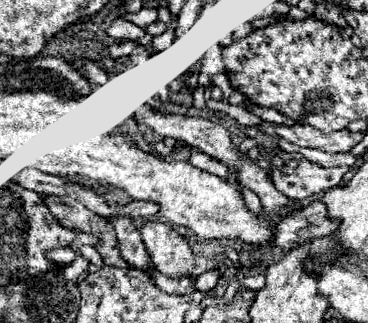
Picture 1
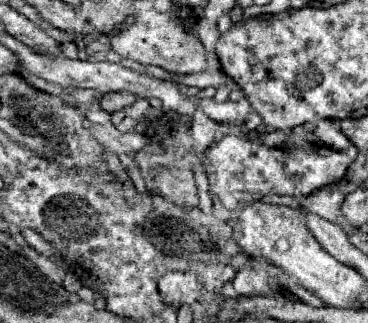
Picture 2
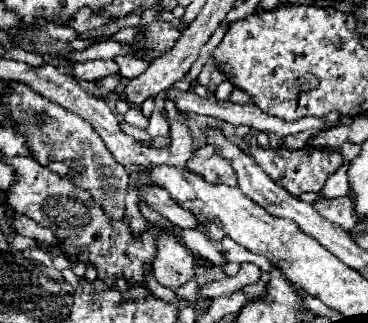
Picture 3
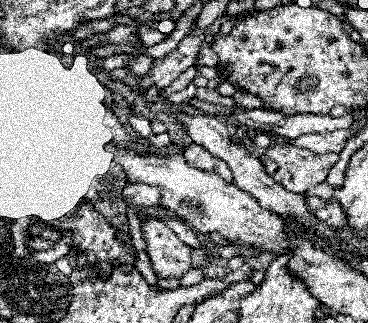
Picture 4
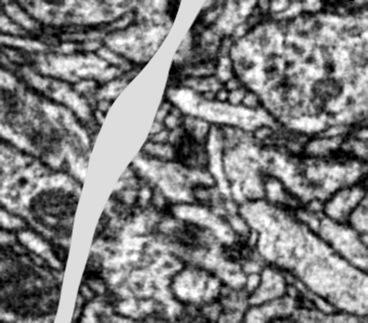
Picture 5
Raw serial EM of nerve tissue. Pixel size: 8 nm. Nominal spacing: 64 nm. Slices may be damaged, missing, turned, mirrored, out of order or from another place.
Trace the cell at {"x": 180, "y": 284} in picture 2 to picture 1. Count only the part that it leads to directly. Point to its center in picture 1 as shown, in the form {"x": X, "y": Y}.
{"x": 170, "y": 253}

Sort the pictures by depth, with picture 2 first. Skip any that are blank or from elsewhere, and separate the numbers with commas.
2, 5, 3, 4, 1

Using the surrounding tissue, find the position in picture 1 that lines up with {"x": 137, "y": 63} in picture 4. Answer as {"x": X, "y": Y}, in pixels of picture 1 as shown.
{"x": 130, "y": 54}

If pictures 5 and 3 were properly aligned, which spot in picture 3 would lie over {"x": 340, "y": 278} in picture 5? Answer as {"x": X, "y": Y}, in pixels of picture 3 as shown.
{"x": 326, "y": 273}

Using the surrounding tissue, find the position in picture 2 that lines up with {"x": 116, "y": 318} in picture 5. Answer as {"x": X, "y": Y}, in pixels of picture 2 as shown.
{"x": 108, "y": 315}

